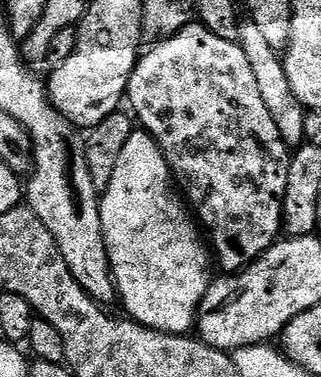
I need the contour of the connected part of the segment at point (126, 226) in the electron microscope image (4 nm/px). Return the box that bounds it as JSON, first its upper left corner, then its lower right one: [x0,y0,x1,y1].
[99,132,210,336]

